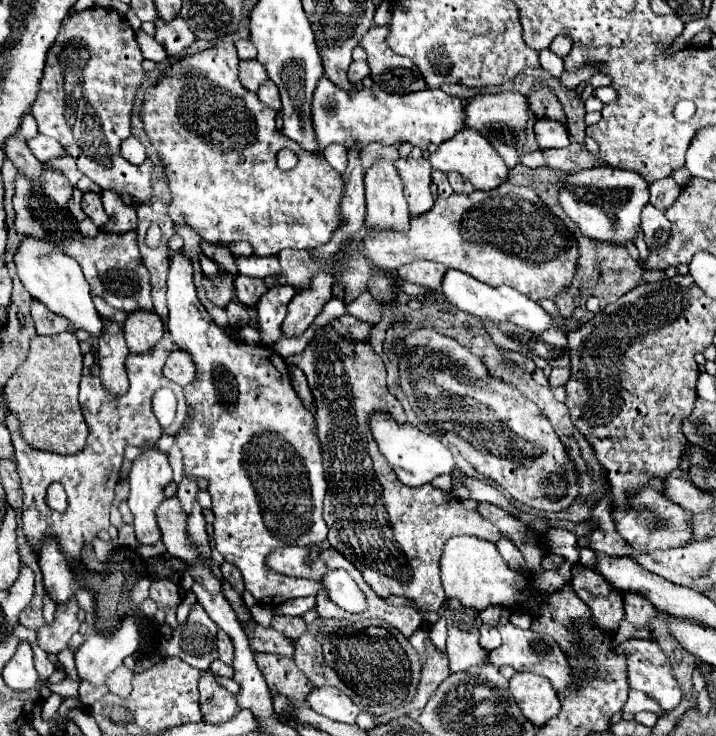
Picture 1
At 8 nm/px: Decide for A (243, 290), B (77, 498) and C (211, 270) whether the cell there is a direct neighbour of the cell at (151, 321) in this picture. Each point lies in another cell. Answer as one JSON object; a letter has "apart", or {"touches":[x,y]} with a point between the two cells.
{"A":"apart","B":{"touches":[149,348]},"C":"apart"}

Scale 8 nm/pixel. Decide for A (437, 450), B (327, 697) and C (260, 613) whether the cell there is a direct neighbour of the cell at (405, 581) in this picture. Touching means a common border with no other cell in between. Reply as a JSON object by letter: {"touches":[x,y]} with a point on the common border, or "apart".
{"A":{"touches":[381,452]},"B":"apart","C":"apart"}

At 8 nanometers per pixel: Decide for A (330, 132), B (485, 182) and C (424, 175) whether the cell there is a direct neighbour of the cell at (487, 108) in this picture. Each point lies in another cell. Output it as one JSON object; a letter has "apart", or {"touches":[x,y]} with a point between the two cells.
{"A":{"touches":[464,113]},"B":{"touches":[489,143]},"C":"apart"}

